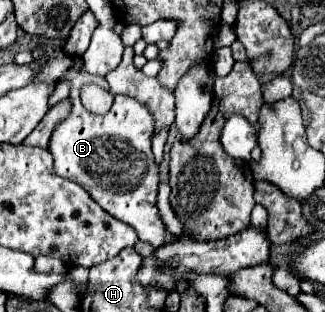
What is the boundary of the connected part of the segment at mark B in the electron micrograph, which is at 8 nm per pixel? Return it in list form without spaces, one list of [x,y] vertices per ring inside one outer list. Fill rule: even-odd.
[[[37,44],[33,50],[33,60],[47,58],[48,62],[41,68],[41,74],[33,78],[33,82],[71,82],[71,114],[69,118],[61,120],[49,140],[49,152],[53,156],[55,172],[61,178],[73,180],[75,184],[83,186],[89,196],[111,216],[117,216],[125,224],[129,224],[139,240],[149,242],[153,248],[161,248],[169,242],[175,242],[177,236],[171,234],[157,210],[157,190],[159,190],[159,166],[151,152],[151,136],[153,136],[153,116],[147,110],[145,104],[137,102],[131,96],[117,94],[113,100],[113,106],[107,114],[97,116],[83,108],[79,98],[79,88],[83,84],[99,84],[103,88],[109,88],[107,80],[103,76],[93,76],[87,72],[81,72],[83,60],[79,56],[71,56],[61,46],[53,44]],[[99,174],[111,174],[111,186],[99,186],[95,184],[95,176]]]

